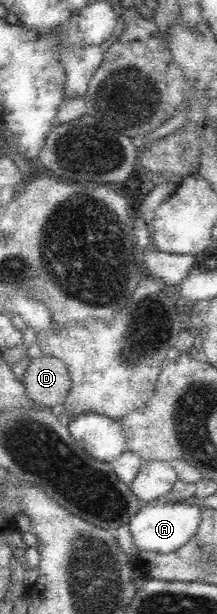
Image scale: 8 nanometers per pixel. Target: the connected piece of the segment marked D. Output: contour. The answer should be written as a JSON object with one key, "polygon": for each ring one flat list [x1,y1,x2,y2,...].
{"polygon":[[42,353,31,359,21,381,31,402,54,410,59,410,72,385,66,365,55,356]]}

